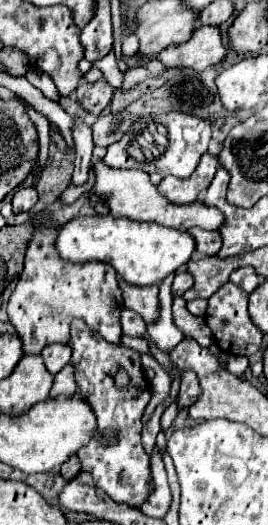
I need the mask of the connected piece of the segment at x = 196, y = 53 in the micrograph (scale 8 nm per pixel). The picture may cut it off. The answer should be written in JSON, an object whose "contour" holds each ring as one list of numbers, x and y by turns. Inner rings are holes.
{"contour":[[198,27,192,33,192,39,182,45,166,47,166,51,160,51,156,57,166,67,188,67,204,71,206,67,220,63,224,59,224,53,226,49,222,45,218,27]]}

